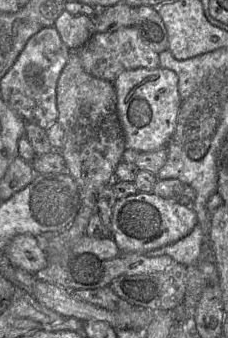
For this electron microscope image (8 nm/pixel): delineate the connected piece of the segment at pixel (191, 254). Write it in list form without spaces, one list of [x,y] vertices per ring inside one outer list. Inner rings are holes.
[[[198,223],[184,238],[144,253],[145,256],[170,256],[174,262],[186,266],[194,266],[204,253],[205,235],[202,226]]]

